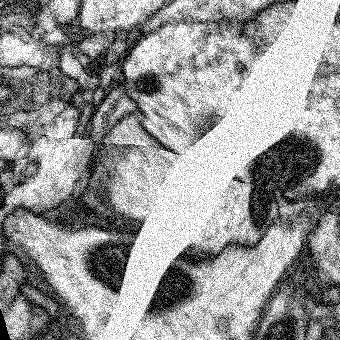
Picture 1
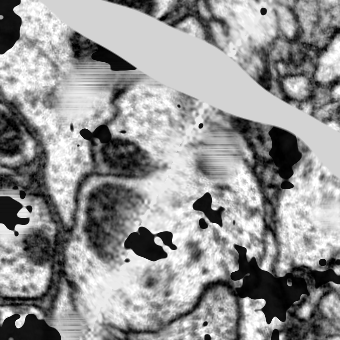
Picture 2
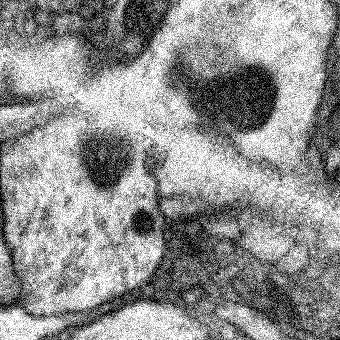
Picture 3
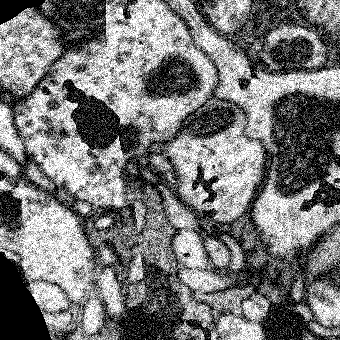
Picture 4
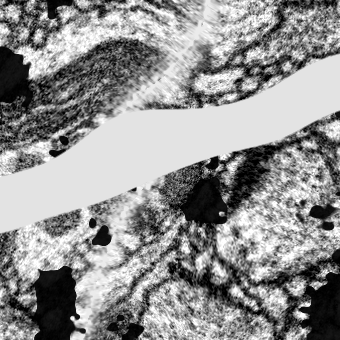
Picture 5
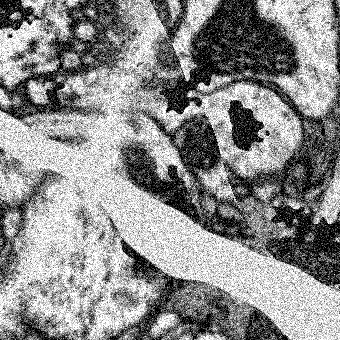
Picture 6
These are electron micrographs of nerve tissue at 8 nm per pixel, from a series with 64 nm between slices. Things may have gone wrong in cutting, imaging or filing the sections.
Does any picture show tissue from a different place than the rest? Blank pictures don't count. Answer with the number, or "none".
5

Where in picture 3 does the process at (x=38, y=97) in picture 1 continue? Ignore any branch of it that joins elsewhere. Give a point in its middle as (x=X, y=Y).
(x=299, y=258)

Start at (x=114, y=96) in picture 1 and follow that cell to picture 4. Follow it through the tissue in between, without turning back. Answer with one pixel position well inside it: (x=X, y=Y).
(x=159, y=162)

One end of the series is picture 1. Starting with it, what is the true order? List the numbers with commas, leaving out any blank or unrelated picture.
1, 2, 3, 4, 6

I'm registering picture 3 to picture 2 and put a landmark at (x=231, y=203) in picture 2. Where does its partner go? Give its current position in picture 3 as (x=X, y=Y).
(x=114, y=254)

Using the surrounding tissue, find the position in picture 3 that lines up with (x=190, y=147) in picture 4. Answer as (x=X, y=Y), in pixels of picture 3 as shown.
(x=170, y=177)

